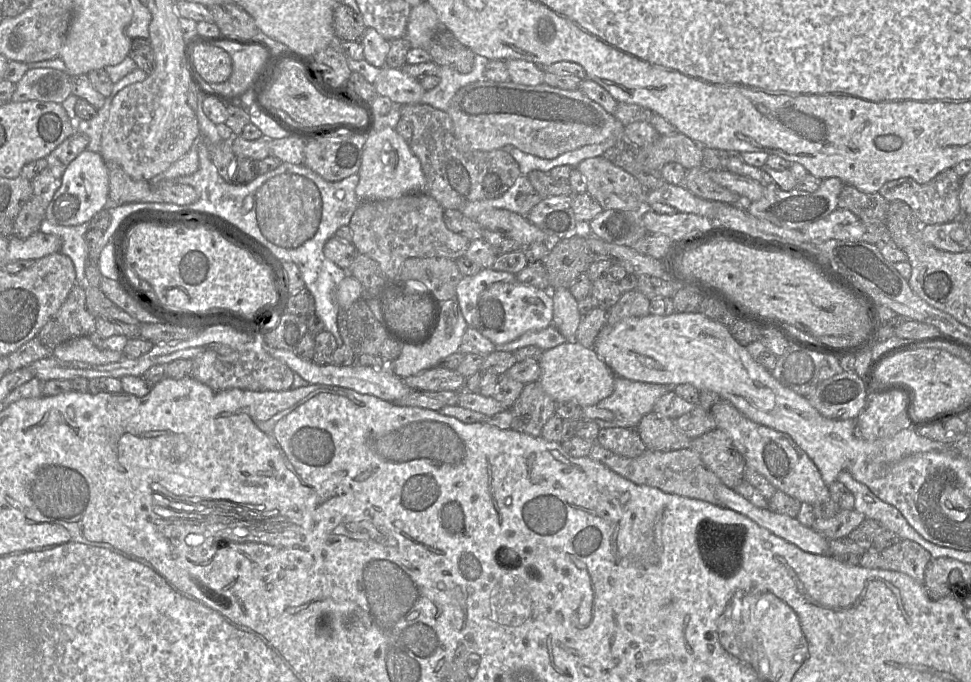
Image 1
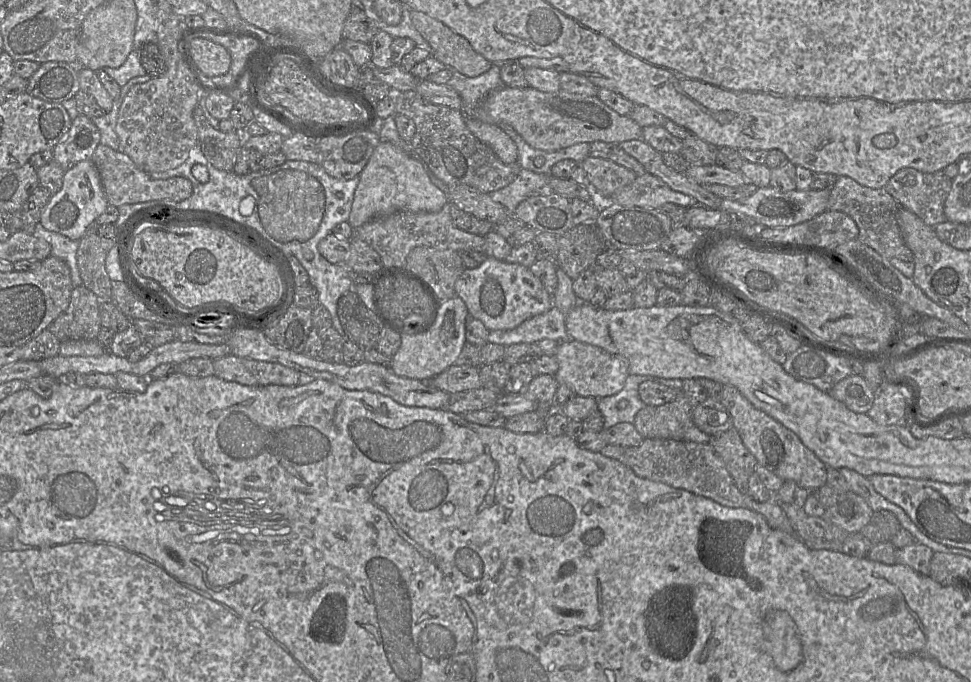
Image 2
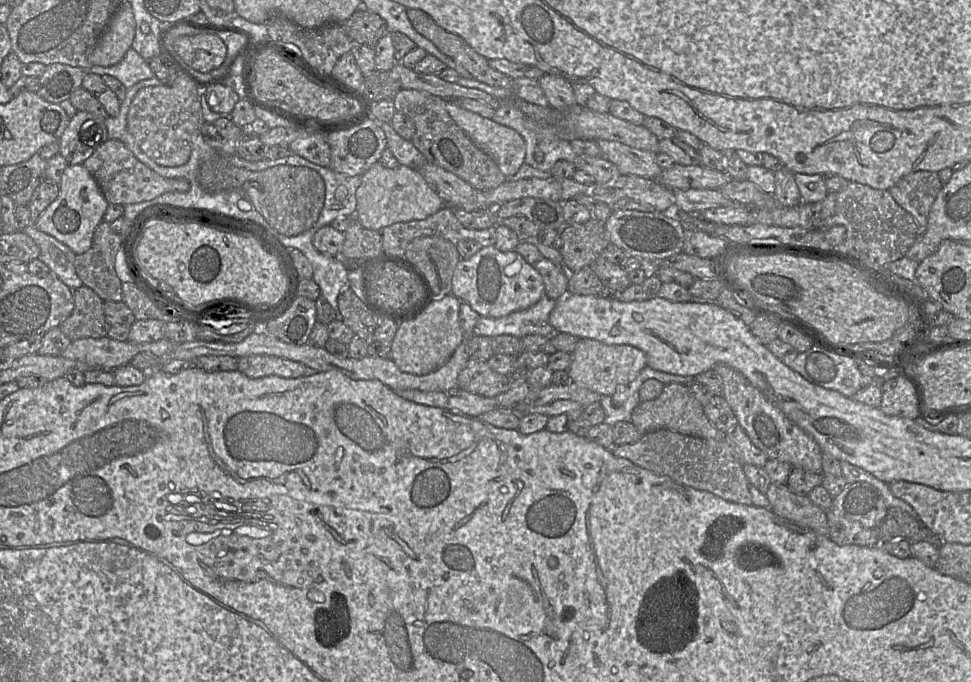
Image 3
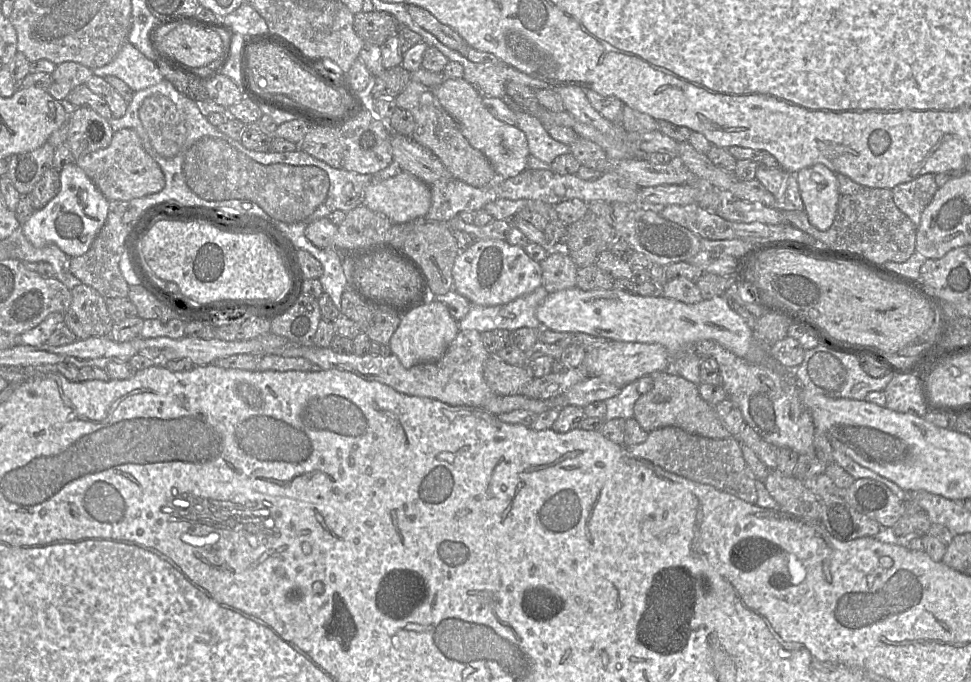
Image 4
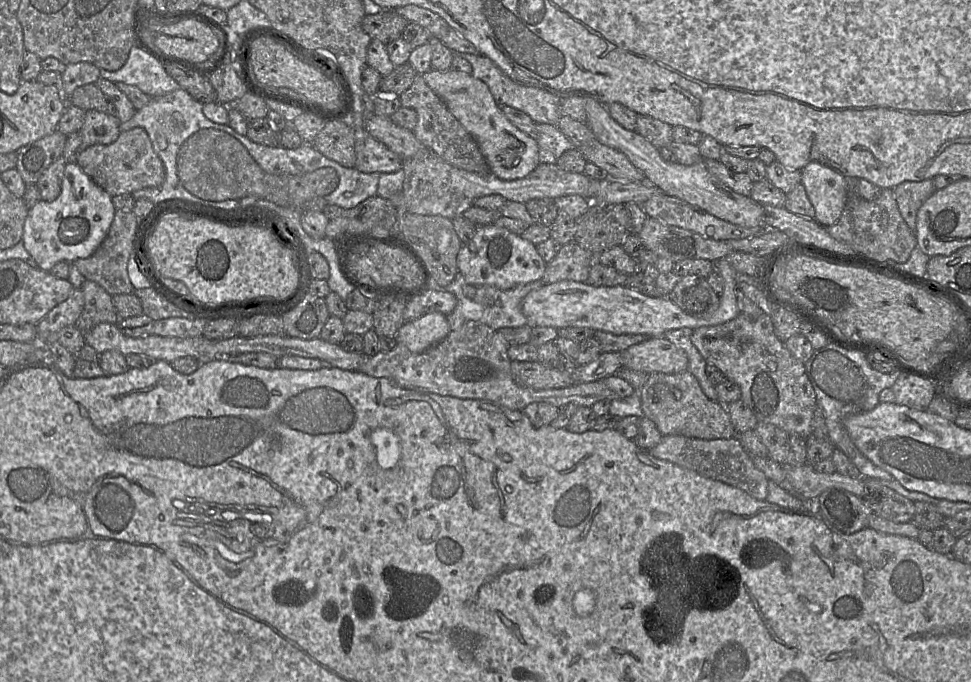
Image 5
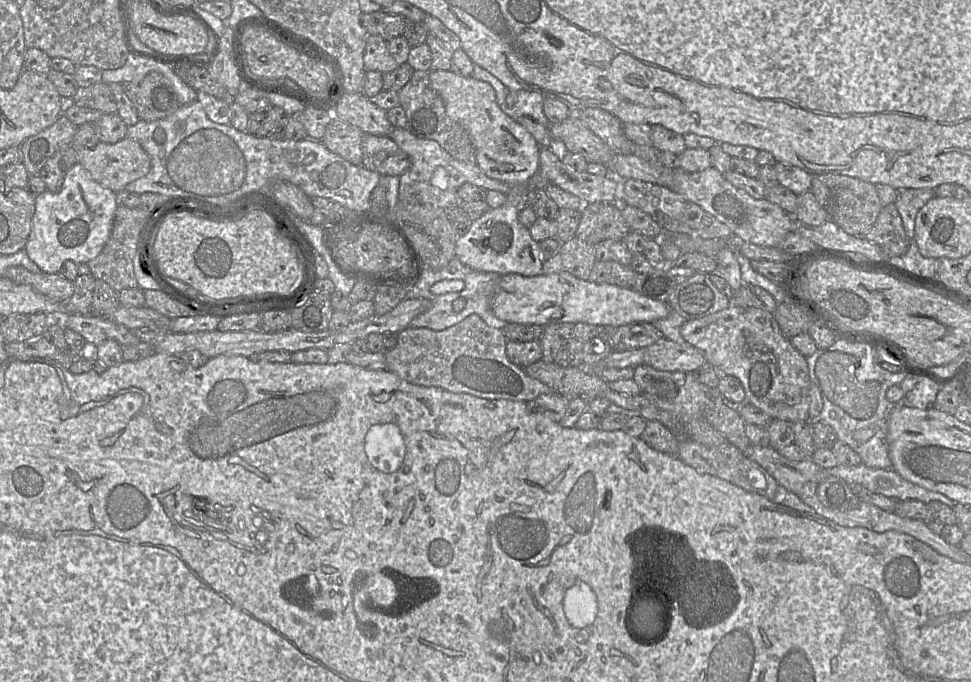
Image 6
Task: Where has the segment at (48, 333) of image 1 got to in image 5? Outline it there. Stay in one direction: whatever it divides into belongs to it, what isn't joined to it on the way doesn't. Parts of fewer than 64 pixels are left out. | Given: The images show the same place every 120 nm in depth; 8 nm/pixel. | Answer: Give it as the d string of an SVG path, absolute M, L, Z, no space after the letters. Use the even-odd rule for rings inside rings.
M86 280L81 290L84 296L84 306L74 326L82 333L89 331L99 323L117 324L119 322L112 296L103 287L94 281Z

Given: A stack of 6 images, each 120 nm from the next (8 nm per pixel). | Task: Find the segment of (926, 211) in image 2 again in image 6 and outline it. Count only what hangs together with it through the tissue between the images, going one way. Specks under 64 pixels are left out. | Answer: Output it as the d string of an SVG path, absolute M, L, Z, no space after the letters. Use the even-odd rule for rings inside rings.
M897 189L898 194L895 201L897 210L902 218L903 226L910 239L915 237L915 221L919 210L933 197L934 189Z

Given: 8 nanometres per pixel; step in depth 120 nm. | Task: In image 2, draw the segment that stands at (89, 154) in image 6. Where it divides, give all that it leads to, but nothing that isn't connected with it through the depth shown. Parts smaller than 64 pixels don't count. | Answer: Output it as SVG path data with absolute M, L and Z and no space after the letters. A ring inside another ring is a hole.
M99 144L91 158L94 163L105 193L108 205L119 207L125 204L137 204L154 200L183 201L192 195L191 182L183 177L172 177L164 180L153 179L148 173L139 169L124 153Z

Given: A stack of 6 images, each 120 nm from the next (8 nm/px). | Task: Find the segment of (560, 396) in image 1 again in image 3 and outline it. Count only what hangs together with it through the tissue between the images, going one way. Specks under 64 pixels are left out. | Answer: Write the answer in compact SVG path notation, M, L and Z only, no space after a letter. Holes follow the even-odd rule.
M581 338L571 353L572 362L568 374L572 382L602 396L611 396L620 386L633 381L647 366L647 356L642 350L631 345L608 345L603 342Z

